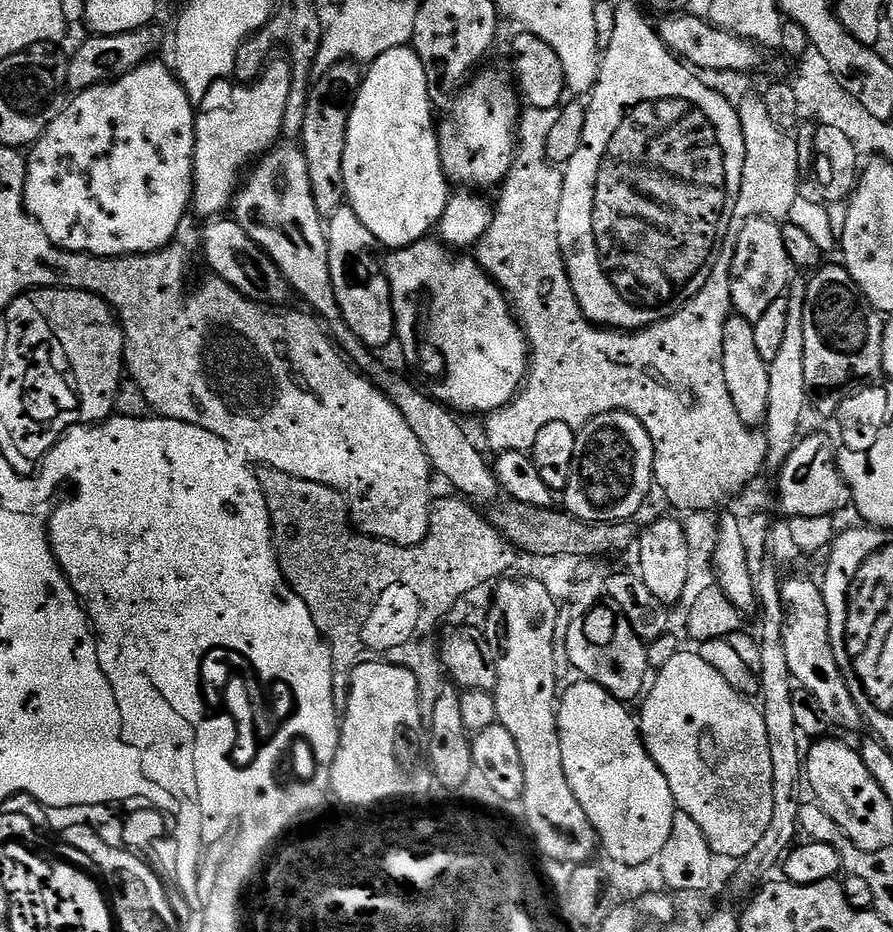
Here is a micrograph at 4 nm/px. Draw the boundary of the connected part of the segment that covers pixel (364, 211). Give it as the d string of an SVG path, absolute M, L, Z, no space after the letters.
M407 46L390 49L373 61L367 71L363 73L360 93L354 102L354 110L350 114L350 126L346 134L346 154L342 158L342 174L346 178L347 207L352 208L354 214L358 214L358 218L362 218L362 226L366 226L366 230L370 230L370 234L374 234L377 245L384 247L385 244L385 249L408 248L411 244L417 244L420 240L425 239L431 233L428 231L431 228L433 231L439 225L440 219L444 217L444 211L450 199L450 191L448 192L450 181L444 174L444 167L440 165L440 138L437 125L435 123L432 125L432 115L434 115L434 109L428 93L426 70L422 66L415 48Z

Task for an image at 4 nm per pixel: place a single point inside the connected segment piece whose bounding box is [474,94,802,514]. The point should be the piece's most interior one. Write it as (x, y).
(670, 377)

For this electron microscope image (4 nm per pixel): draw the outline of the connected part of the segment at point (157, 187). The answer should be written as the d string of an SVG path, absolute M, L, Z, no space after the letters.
M149 62L135 68L132 72L125 72L123 76L107 83L99 84L97 88L88 88L79 93L69 103L59 118L52 123L44 135L31 145L27 153L28 178L24 187L24 206L31 216L40 223L42 230L46 230L46 238L54 242L56 248L63 248L65 252L83 252L90 256L105 258L119 258L122 256L149 256L151 252L161 252L169 247L184 220L184 215L190 212L192 202L192 159L196 145L197 109L184 85L176 79L175 71L164 64Z

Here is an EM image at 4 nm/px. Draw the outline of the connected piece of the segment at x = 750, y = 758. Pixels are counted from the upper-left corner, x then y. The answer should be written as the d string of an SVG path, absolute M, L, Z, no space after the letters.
M695 651L670 657L654 680L655 676L643 697L644 709L638 712L644 747L662 770L676 799L677 809L698 822L698 830L706 834L706 842L710 842L713 853L717 857L729 856L734 862L739 861L758 846L773 818L773 763L761 709L736 693L730 682L726 682L714 666L706 666Z

